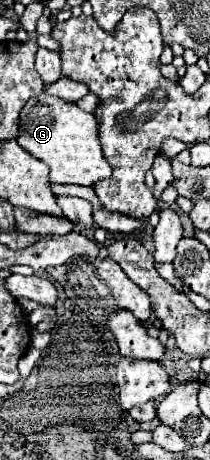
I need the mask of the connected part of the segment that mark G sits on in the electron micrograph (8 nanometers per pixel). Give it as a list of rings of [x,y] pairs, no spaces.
[[[45,92],[29,100],[27,106],[21,110],[17,144],[49,166],[51,182],[91,186],[97,180],[111,176],[111,166],[101,154],[95,116],[79,110],[73,102],[65,102]]]

